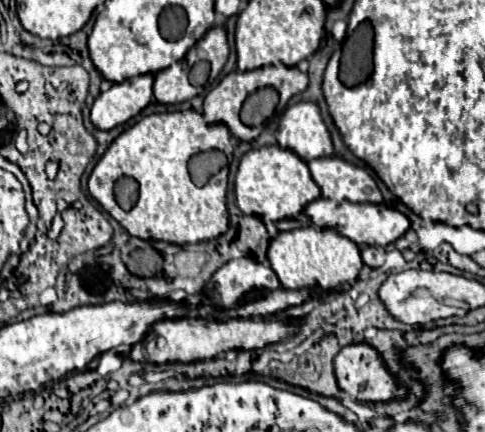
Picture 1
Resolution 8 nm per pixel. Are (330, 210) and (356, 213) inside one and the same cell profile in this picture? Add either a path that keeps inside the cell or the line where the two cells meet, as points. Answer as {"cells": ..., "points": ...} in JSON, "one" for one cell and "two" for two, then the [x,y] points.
{"cells":"one","points":[[337,213]]}

